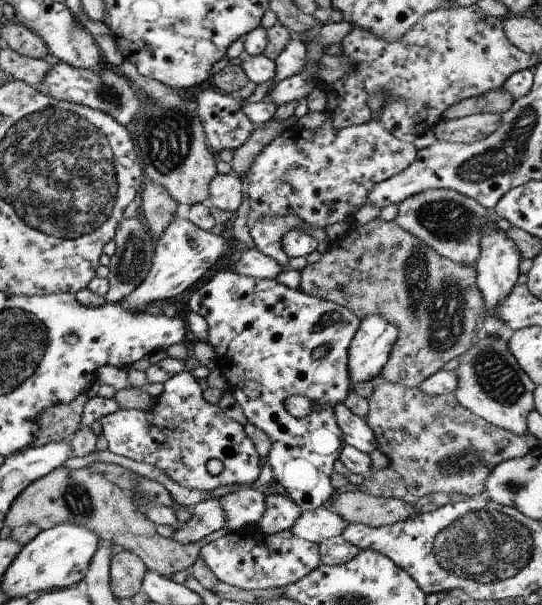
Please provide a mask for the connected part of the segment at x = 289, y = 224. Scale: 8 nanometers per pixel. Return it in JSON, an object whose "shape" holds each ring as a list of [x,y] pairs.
{"shape":[[[292,215],[256,217],[249,234],[258,252],[272,258],[280,268],[286,269],[289,258],[284,254],[280,240],[284,232],[298,228],[302,223],[303,220]]]}

